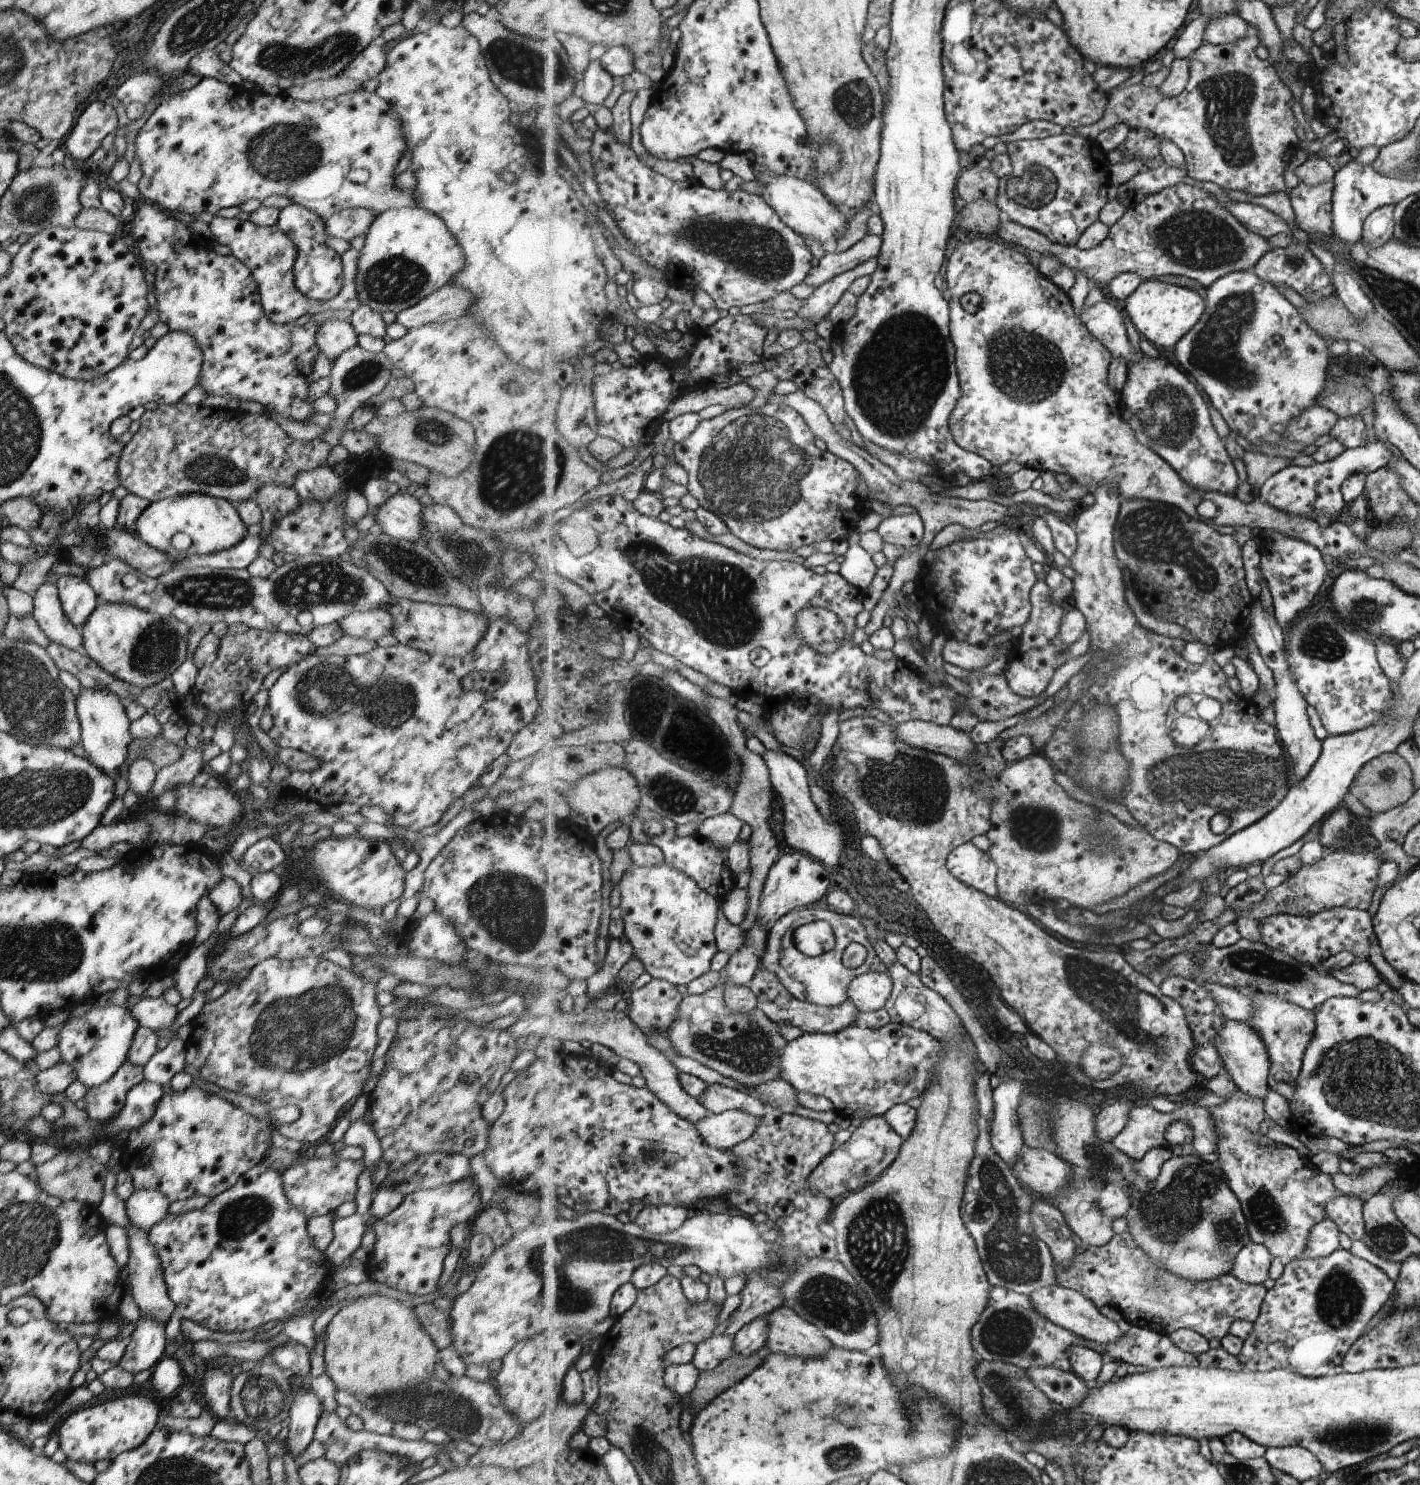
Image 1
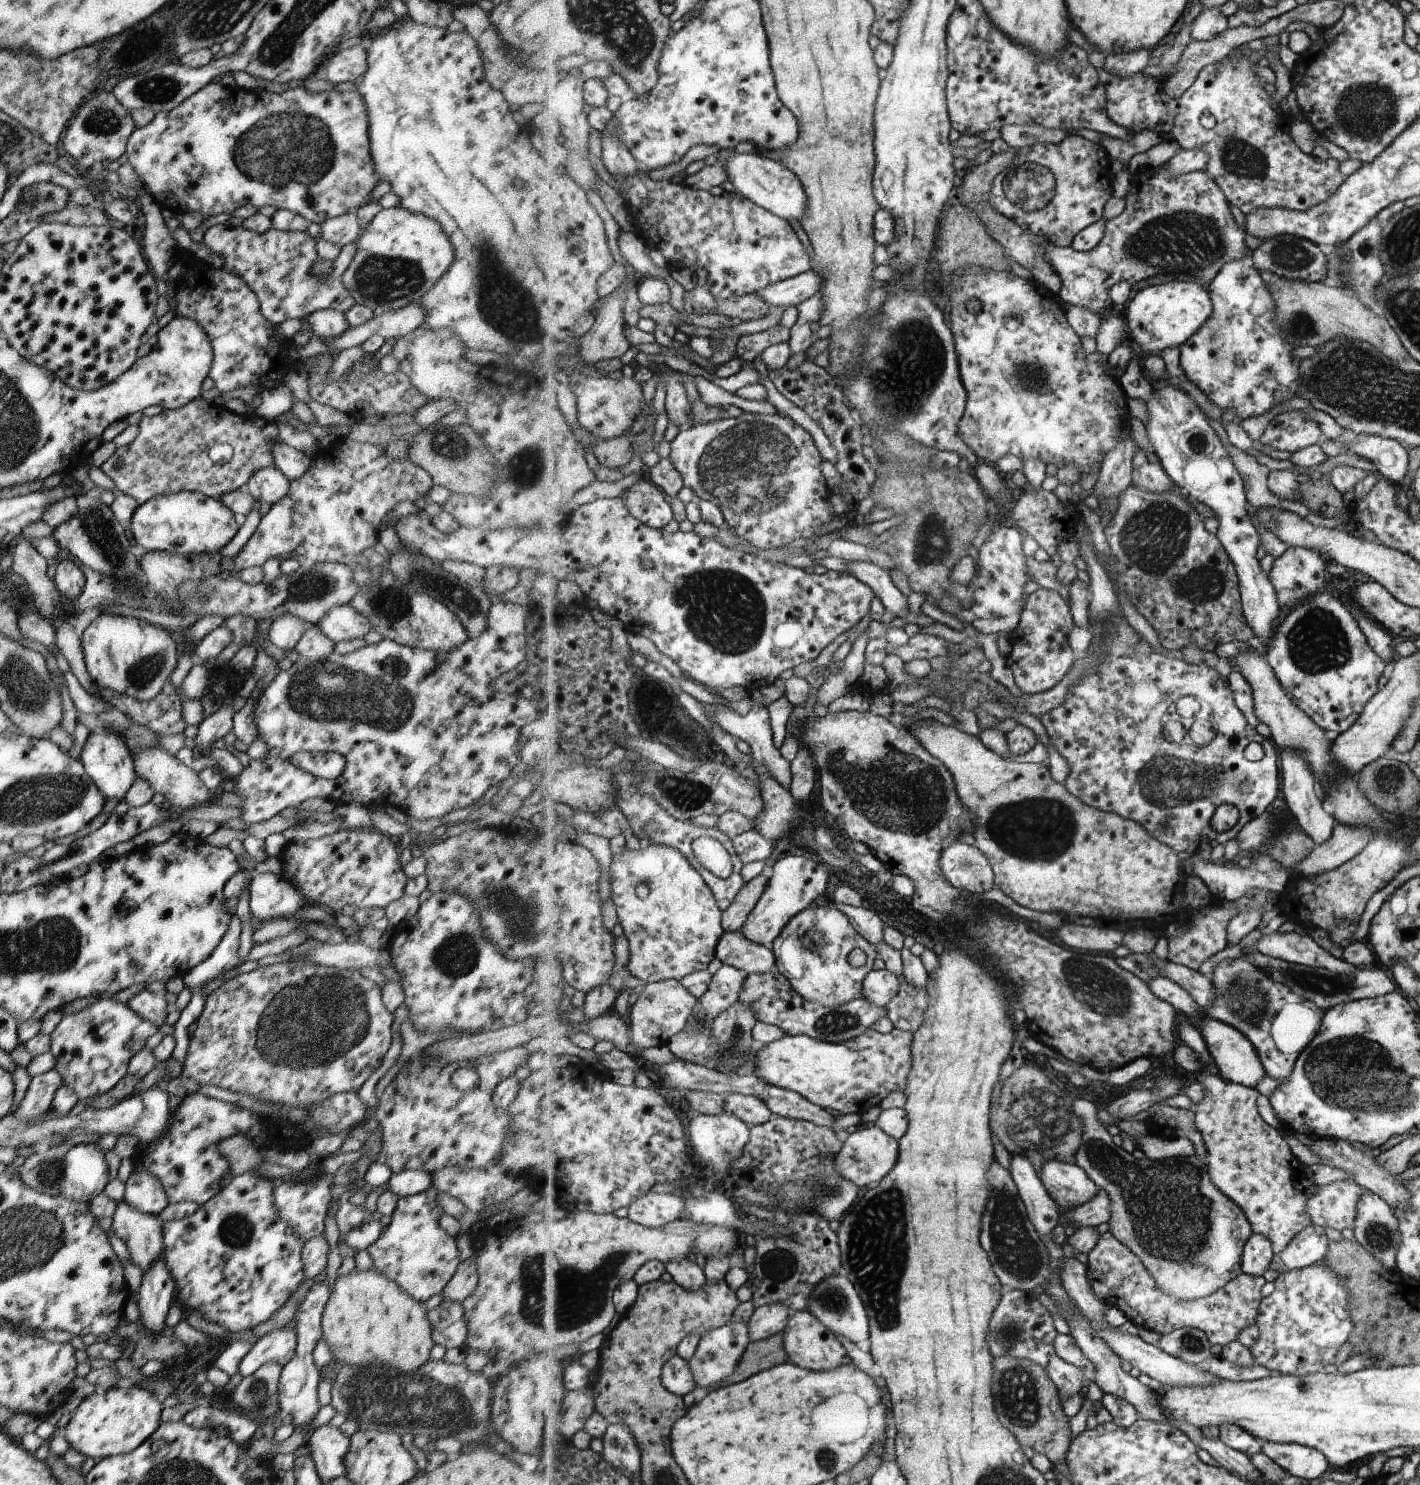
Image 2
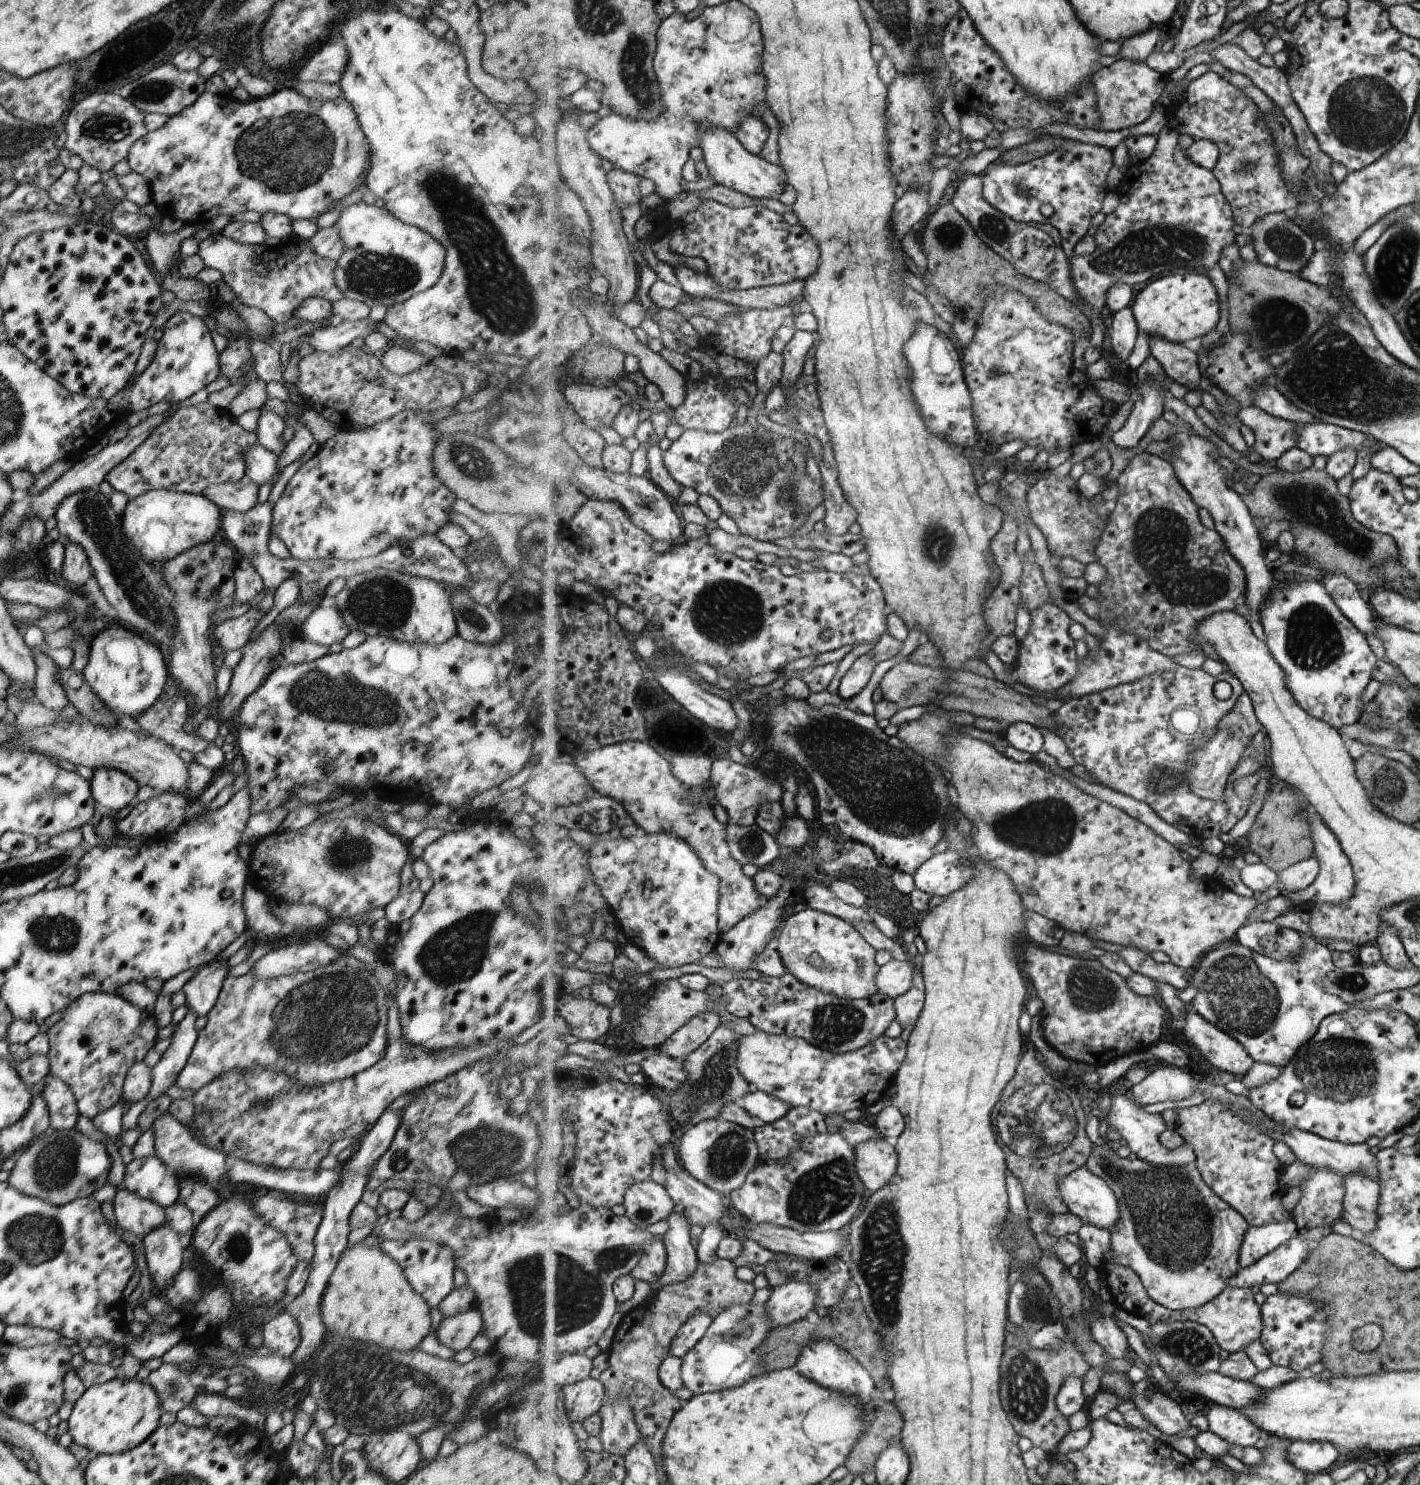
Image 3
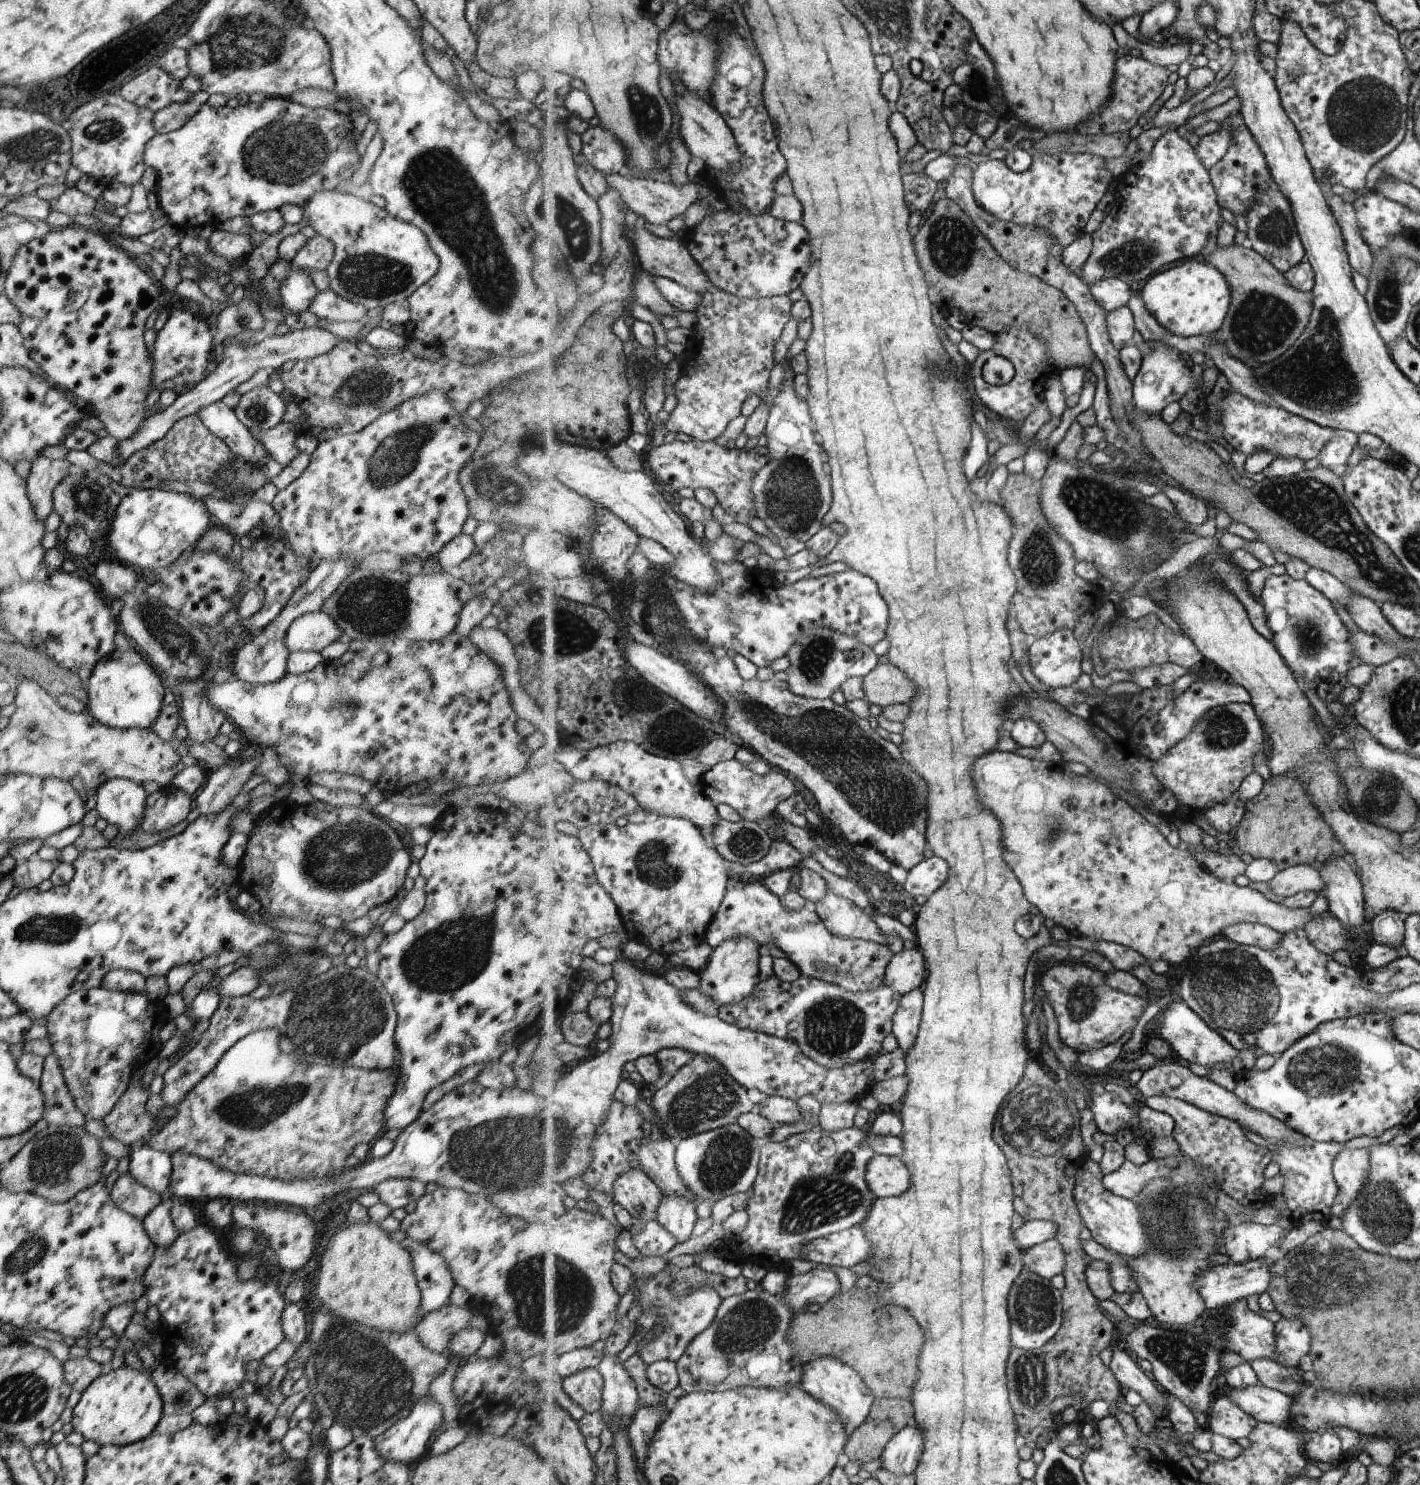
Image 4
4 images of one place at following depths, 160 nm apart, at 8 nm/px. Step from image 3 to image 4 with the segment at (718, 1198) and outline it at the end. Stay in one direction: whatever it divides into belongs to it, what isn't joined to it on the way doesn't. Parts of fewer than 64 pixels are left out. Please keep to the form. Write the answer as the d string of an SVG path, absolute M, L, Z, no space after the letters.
M648 1136L640 1148L641 1168L669 1197L685 1197L698 1201L686 1185L676 1165L677 1143L669 1138L651 1141Z

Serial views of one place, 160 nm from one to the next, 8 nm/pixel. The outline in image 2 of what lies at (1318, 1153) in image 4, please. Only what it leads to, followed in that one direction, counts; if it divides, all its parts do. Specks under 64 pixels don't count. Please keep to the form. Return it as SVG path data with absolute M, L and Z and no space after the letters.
M1351 1181L1318 1186L1318 1192L1308 1202L1312 1224L1339 1231L1353 1230L1358 1217L1358 1205L1367 1192L1368 1189Z

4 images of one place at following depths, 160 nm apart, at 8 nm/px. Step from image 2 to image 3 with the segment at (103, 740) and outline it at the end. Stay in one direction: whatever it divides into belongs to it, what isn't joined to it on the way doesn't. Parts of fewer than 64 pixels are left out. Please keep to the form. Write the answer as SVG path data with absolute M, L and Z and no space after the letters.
M93 770L90 782L90 792L93 801L109 811L118 812L123 806L136 800L138 786L127 774L119 770Z

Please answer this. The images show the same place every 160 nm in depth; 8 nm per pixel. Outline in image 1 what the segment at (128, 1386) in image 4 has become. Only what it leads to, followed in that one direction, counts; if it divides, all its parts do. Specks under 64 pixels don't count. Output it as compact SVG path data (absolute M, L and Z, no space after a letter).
M121 1396L62 1418L57 1426L58 1448L67 1460L93 1465L97 1460L113 1460L123 1451L136 1449L158 1426L158 1401L143 1396Z

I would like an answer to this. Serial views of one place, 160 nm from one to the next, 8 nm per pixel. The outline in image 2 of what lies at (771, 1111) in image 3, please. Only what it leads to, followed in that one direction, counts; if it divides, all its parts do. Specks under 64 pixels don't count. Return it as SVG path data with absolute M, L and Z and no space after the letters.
M733 1093L725 1098L724 1110L737 1115L751 1128L755 1125L765 1124L775 1116L767 1103L760 1098L741 1093Z

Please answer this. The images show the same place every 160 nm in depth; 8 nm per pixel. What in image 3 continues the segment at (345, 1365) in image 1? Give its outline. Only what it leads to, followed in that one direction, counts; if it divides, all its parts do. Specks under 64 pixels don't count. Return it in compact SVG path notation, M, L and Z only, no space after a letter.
M361 1241L341 1252L319 1300L319 1312L327 1335L351 1338L359 1343L373 1344L396 1352L409 1352L418 1348L419 1342L431 1330L430 1308L419 1294L413 1292L407 1278L403 1276L401 1266L381 1252L379 1246L364 1246Z

